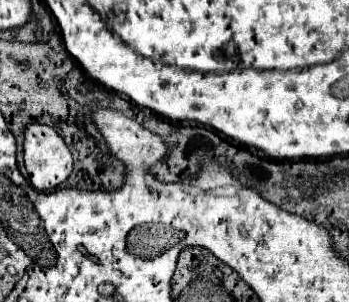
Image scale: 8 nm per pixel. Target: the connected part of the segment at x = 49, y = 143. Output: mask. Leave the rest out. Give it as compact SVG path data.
M32 123L24 135L24 165L38 191L56 189L72 173L72 153L48 125Z

